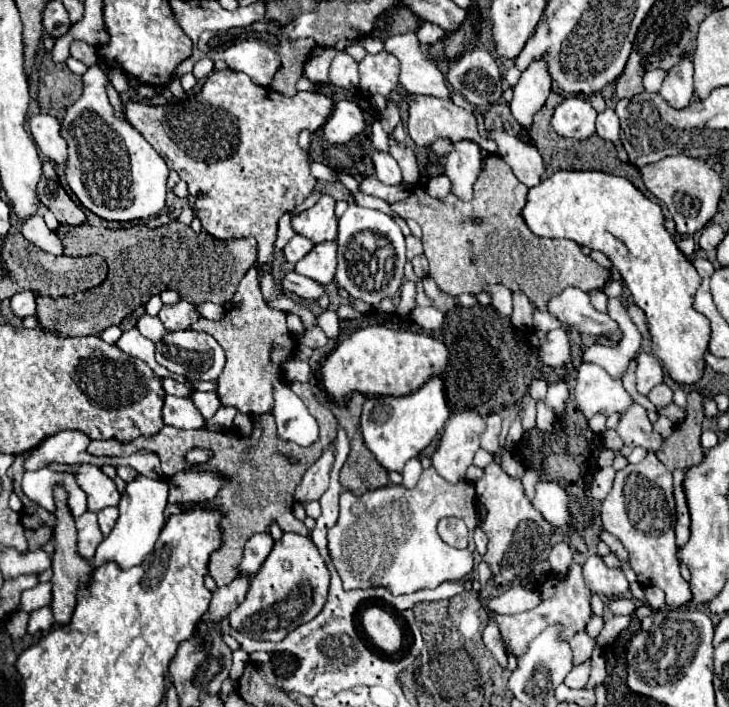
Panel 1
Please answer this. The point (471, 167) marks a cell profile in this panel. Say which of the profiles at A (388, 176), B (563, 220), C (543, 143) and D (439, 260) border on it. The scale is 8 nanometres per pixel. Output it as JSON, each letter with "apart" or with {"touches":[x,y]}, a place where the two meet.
{"A":"apart","B":"apart","C":"apart","D":{"touches":[472,187]}}

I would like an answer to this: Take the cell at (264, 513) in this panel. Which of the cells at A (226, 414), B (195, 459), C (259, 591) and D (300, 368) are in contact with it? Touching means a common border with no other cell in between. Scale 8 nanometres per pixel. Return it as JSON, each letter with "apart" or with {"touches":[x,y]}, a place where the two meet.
{"A":{"touches":[217,430]},"B":{"touches":[194,447]},"C":{"touches":[297,533]},"D":{"touches":[299,381]}}

